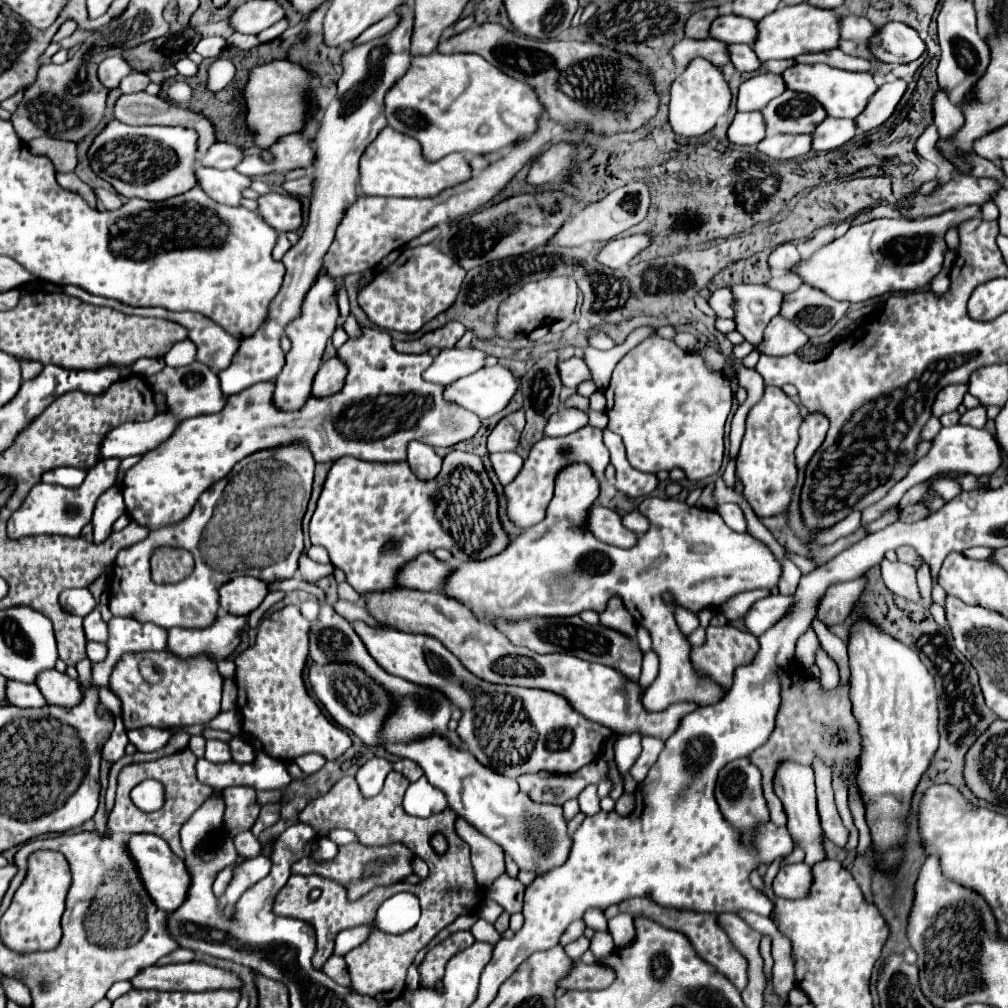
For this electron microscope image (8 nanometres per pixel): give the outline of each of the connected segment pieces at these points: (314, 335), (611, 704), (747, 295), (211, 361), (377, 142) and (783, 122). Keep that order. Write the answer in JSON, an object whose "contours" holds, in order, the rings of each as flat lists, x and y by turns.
{"contours":[[[320,271,316,285,310,287,310,291,304,297,302,313,292,319,292,323,286,327,286,335,292,341,290,351,286,353,286,365,282,373,276,377,276,391,274,391,274,403,282,411,294,411,300,409,310,395,312,379,322,363,322,353,326,347,326,341,336,329,338,323,338,301,336,301,336,283,328,275,328,271]],[[396,587,396,591,384,591,384,595,368,595,368,599,362,601,366,603,370,615,384,627,392,627,404,633,424,633,436,637,478,679,496,685,538,687,560,693,586,719,602,723,614,733,638,733,642,737,652,735,666,741,678,729,682,717,692,713,692,709,700,707,692,701,680,701,658,713,646,711,642,705,644,689,640,687,640,683,622,677,620,671,616,671,614,667,590,663,564,653,536,655,534,651,528,651,528,647,516,647,508,643,508,639,498,629,478,623,468,607,436,591,424,593]],[[734,285,732,291,736,297,736,331,742,333,748,343,756,345,770,317,780,313,784,293,768,285]],[[64,285,64,287,62,287,62,291,64,291,64,293,68,293,68,295,78,297,78,299,82,299,82,301,90,303,90,305,112,307,112,309,118,309,118,311,128,315,163,318,175,321,180,325,184,325,184,327,190,331,190,339,192,339,192,341,196,343,196,347,198,347,198,357,196,357,196,359,198,359,200,363,208,365,212,371,222,371,224,367,228,367,228,363,232,361,232,357,234,357,234,353,238,351,238,345,240,345,240,341,236,341,232,335,228,335,228,333,226,333,220,325,216,325,214,321,199,313,190,311,172,312,161,307,128,307,128,305,124,305,124,303,116,301,116,299,96,297,96,295,88,293,88,291,84,291,84,289,80,289,80,287,72,287,72,285]],[[384,127,380,135,366,147,360,159,360,195,368,197,436,197,440,191,470,179,470,165,462,153,446,155,436,163,422,159,416,139]],[[784,91,780,97,772,99,762,109,762,117,766,123,766,131,770,135,772,133,808,135,818,127,818,123,824,121,826,111,808,93]]]}

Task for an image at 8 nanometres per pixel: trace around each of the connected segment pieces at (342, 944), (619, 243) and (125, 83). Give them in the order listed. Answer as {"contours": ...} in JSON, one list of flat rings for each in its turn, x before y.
{"contours":[[[354,927,354,929,346,929,346,931,338,933,334,955,344,957,350,949,358,947,368,937,368,933,370,933,370,927]],[[630,235,630,237,620,237,610,241,596,257,596,261,604,267,610,269,620,269,622,265,626,265,636,253,640,253,642,249,646,249,650,245,650,237,648,235]],[[132,73,132,75,126,75,122,81,120,81,120,91,122,93,138,93,138,91,144,91,144,87,150,83,150,79,144,75,144,73]]]}

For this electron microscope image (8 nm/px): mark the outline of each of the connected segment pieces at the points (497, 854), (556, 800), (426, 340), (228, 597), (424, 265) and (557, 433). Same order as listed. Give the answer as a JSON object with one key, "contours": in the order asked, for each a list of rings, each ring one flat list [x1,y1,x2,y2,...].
{"contours":[[[460,817,456,819,456,833,470,845,470,858,478,885,489,887,506,871,504,851]],[[598,759,598,763,588,763,588,767,582,767,572,775,552,775,546,771,520,775,518,785,538,803,562,805,564,801,578,797,586,785,598,783,602,777,606,777,606,761]],[[450,321,444,327,430,331,422,335,420,339,414,341,396,341,394,349,400,353,426,353,430,349,444,349,444,347,454,347,462,335,466,333,466,327,460,321]],[[236,577,220,587,220,607,232,615,252,613,268,595,264,581,256,577]],[[434,243,404,249,390,267,372,279,372,283,364,283,364,287,360,287,358,303,378,327,416,333,424,323,454,303,464,275,466,271,454,259,444,255]],[[560,409,552,419,548,419,544,427,546,437,564,437,580,427,588,425,588,415,578,411,578,409]]]}

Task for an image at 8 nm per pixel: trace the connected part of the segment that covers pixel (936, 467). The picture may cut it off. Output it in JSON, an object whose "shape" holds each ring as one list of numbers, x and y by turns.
{"shape":[[968,425,942,427,942,431,934,437,934,445,932,445,932,449,928,451,928,455,924,455,924,457,908,471,908,475,890,489,890,493,888,493,882,501,878,501,878,503,874,503,874,505,870,505,868,509,862,511,862,525,878,519,878,517,884,513,884,509,896,505,896,503,902,499,902,495,904,495,912,485,924,483,924,481,928,481,930,477,934,477,936,473,956,471,956,473,968,473,968,475,992,475,1000,465,1002,465,1000,447,998,447,998,443,994,441,994,437,992,437,988,431,984,431,984,429,974,429,974,427,968,427]]}

